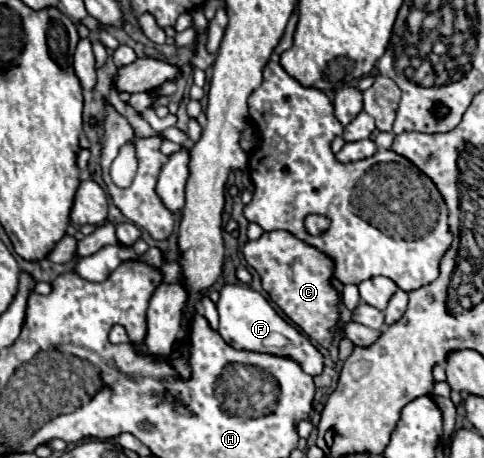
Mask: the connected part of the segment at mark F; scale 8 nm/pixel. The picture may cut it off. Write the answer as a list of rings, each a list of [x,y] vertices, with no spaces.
[[[226,284],[220,290],[220,300],[218,300],[216,308],[218,308],[218,314],[220,314],[218,334],[232,348],[284,356],[284,358],[290,358],[296,364],[300,364],[300,368],[308,376],[322,374],[324,356],[316,350],[316,346],[306,336],[302,336],[294,326],[290,326],[284,318],[280,318],[276,314],[276,310],[268,304],[268,300],[260,292],[256,292],[248,286],[242,286],[242,284],[240,286],[238,284]]]

